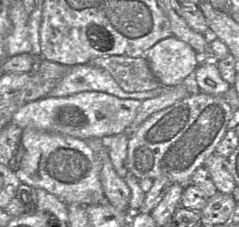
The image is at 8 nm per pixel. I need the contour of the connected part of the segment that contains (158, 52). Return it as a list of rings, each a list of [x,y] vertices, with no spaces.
[[[175,36],[157,42],[146,53],[150,69],[161,85],[174,87],[193,77],[202,62],[187,43]]]

